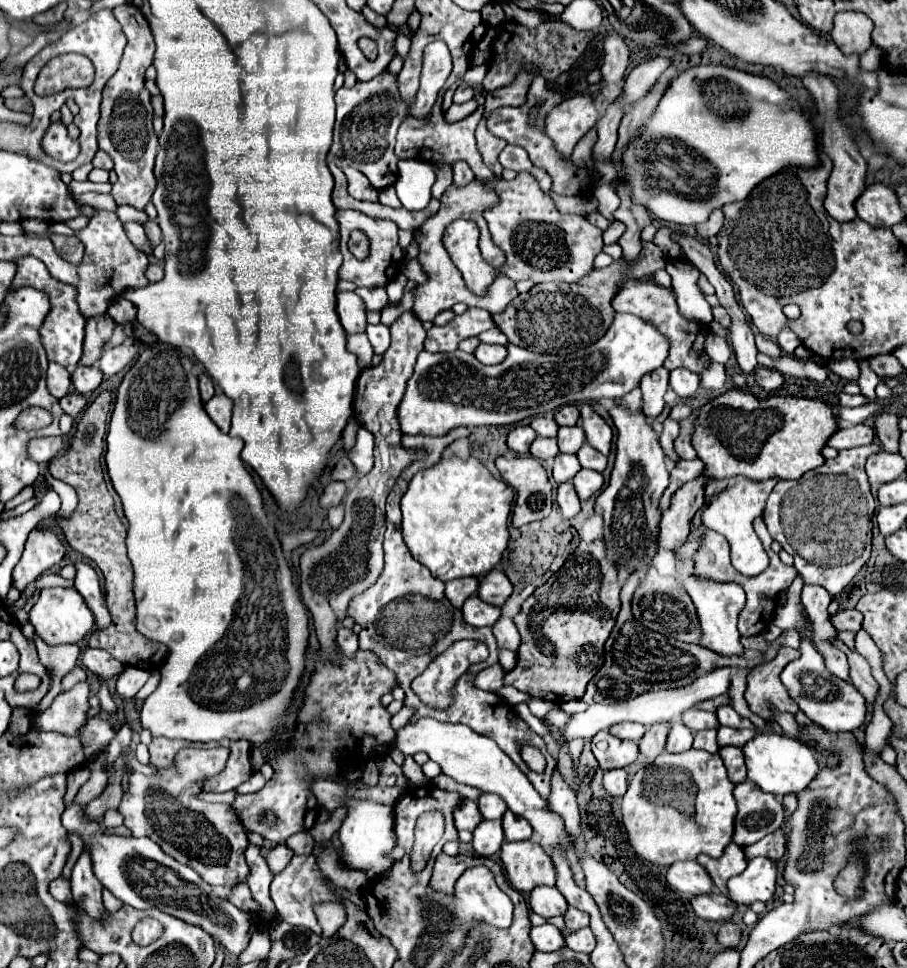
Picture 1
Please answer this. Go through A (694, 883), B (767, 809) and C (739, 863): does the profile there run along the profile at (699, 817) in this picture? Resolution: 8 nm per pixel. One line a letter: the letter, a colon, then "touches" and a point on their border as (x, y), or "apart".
A: touches (681, 860)
B: touches (735, 814)
C: touches (714, 856)

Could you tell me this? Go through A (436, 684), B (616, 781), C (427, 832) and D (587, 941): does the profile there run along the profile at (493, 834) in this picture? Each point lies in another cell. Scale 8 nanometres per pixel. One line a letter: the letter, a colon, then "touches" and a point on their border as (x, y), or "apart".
A: apart
B: apart
C: apart
D: apart

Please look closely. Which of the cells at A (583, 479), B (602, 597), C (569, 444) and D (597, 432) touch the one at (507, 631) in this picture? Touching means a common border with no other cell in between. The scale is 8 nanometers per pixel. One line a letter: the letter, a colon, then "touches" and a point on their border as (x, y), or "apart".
A: apart
B: touches (518, 634)
C: apart
D: apart

